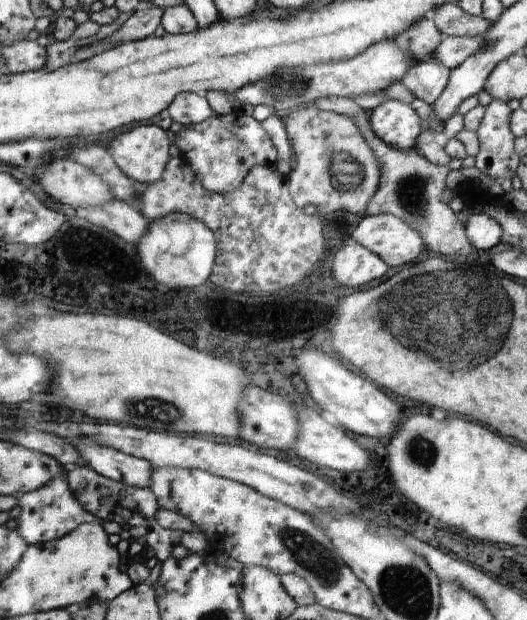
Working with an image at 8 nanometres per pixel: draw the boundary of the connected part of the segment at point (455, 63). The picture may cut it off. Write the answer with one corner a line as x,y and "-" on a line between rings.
444,36
444,40
436,50
436,58
449,69
459,67
469,55
473,55
484,43
481,36

